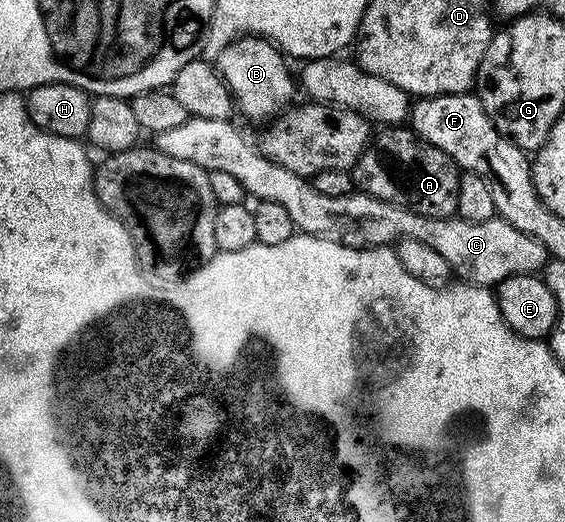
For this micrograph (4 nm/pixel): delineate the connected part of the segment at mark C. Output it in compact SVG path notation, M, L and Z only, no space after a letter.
M190 116L183 126L156 133L155 146L171 158L183 158L183 162L195 162L204 172L224 170L239 181L239 186L254 201L276 202L291 214L294 229L311 236L323 236L343 246L352 248L379 248L404 240L406 236L419 242L427 242L447 261L450 273L457 272L462 281L482 286L496 286L503 278L515 274L540 273L547 263L547 253L538 240L523 230L515 230L511 222L494 218L487 222L467 222L460 218L440 220L420 216L411 210L403 210L391 202L383 202L366 192L351 191L343 198L330 198L319 194L306 177L291 174L283 166L271 162L256 143L253 144L233 124L224 118L199 118Z

